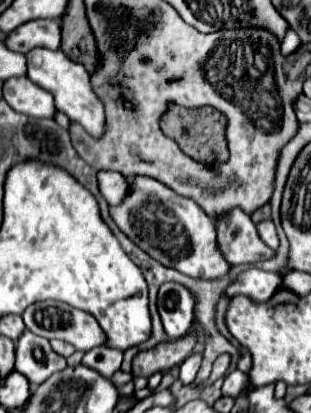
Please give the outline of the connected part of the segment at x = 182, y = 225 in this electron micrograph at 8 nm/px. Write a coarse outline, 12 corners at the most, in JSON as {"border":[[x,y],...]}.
{"border":[[127,177],[111,207],[147,255],[193,279],[233,267],[215,223],[191,199]]}

